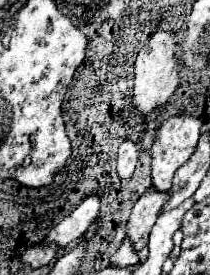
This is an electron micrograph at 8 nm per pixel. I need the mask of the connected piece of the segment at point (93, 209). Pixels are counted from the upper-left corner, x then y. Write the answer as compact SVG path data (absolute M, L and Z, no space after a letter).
M89 195L77 205L77 209L71 215L67 215L55 229L49 231L43 243L45 245L55 243L61 249L65 249L69 243L85 235L87 227L97 219L97 215L99 215L99 197Z

